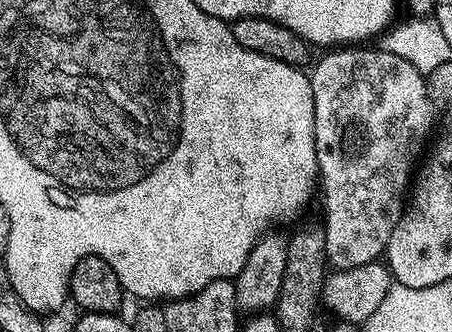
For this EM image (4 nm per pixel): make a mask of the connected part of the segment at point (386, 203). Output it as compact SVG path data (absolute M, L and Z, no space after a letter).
M346 45L341 49L330 49L318 64L313 64L314 71L309 72L312 93L314 94L314 128L316 129L316 157L318 158L318 174L320 176L320 199L322 195L322 211L326 214L324 222L324 234L326 237L326 258L331 268L343 271L359 267L365 263L375 262L385 252L388 241L392 237L392 229L400 221L404 210L404 200L408 195L408 188L412 183L412 176L415 174L414 162L422 150L425 152L426 138L434 127L435 104L431 103L426 96L426 80L424 75L416 70L408 61L398 57L395 53L381 51L370 45Z

